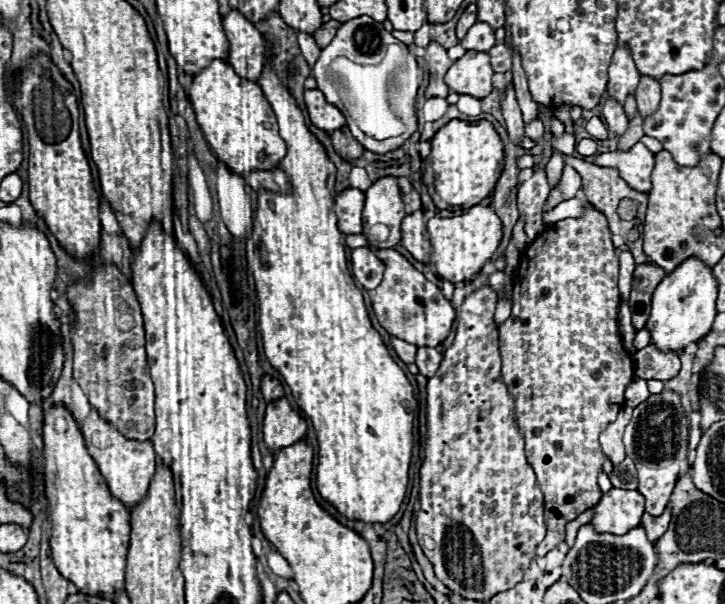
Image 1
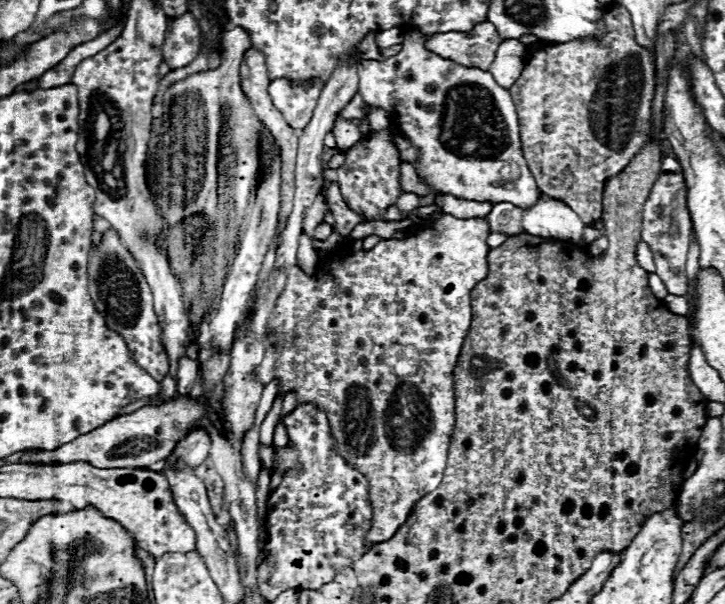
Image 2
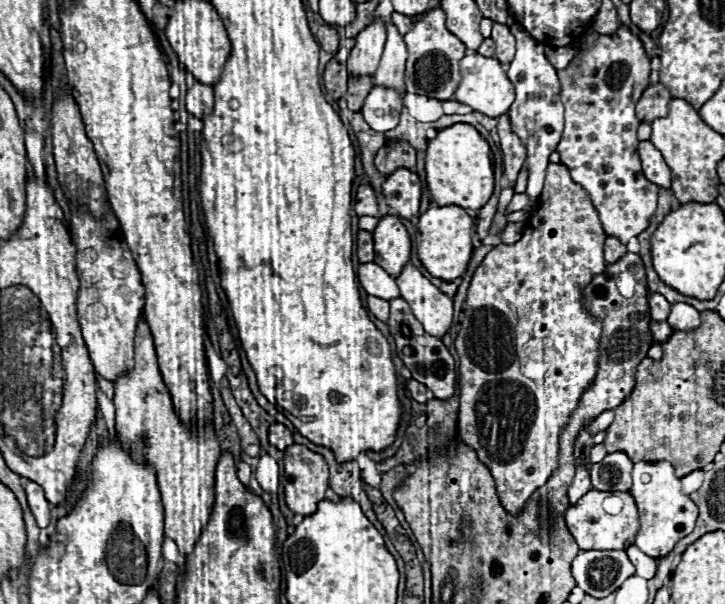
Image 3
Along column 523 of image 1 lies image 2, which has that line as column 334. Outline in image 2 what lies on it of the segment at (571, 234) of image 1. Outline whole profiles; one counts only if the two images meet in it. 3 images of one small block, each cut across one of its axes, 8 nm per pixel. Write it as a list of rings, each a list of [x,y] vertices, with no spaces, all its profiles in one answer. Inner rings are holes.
[[[442,214],[442,218],[436,220],[436,222],[430,222],[430,220],[422,222],[408,238],[404,238],[404,240],[380,240],[368,252],[360,250],[356,254],[350,254],[346,250],[346,246],[340,246],[338,250],[334,250],[330,254],[330,258],[322,266],[318,266],[314,276],[306,276],[298,266],[292,266],[290,272],[288,272],[286,288],[280,294],[280,298],[276,300],[276,306],[270,314],[268,334],[264,336],[264,360],[258,366],[258,378],[264,386],[268,382],[272,382],[274,378],[278,378],[282,392],[296,390],[300,402],[314,402],[326,412],[326,416],[330,420],[332,434],[338,440],[340,454],[352,466],[356,466],[370,482],[370,504],[372,504],[372,510],[374,510],[372,528],[370,528],[368,538],[366,538],[370,546],[392,538],[396,534],[396,530],[406,522],[406,518],[410,516],[416,502],[422,496],[430,494],[434,488],[438,488],[438,484],[442,482],[444,468],[446,468],[446,456],[448,456],[448,448],[450,448],[450,438],[452,438],[452,432],[454,432],[454,380],[452,380],[452,372],[454,372],[456,360],[460,356],[460,350],[462,350],[466,332],[470,328],[470,320],[472,320],[470,290],[480,280],[484,280],[486,274],[488,274],[488,264],[486,264],[486,254],[490,250],[486,246],[488,234],[490,232],[488,232],[488,224],[486,224],[484,218],[458,220],[450,214]]]

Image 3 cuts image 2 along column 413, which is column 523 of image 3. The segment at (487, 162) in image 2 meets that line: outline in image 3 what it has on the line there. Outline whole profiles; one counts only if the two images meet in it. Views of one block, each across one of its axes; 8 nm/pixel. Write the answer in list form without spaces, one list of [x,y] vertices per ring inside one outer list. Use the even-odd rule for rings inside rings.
[[[512,26],[512,34],[516,36],[516,56],[508,64],[508,78],[514,84],[516,100],[506,112],[510,116],[512,130],[520,136],[522,144],[528,148],[526,166],[530,168],[528,174],[528,196],[538,198],[544,184],[544,174],[548,166],[548,156],[556,150],[558,140],[562,136],[564,128],[564,106],[560,100],[560,80],[556,76],[556,70],[544,56],[544,44],[536,42],[532,36],[528,36],[520,26]]]

